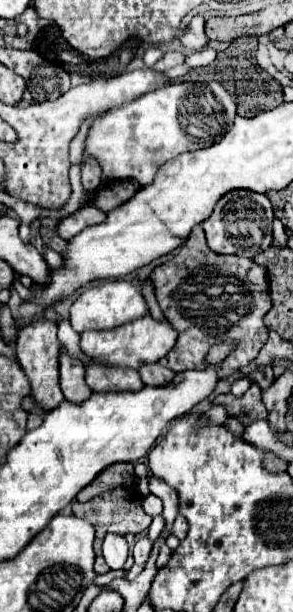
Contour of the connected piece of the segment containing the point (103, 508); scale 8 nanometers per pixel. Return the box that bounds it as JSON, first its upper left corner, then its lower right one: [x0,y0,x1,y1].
[72,487,152,573]

